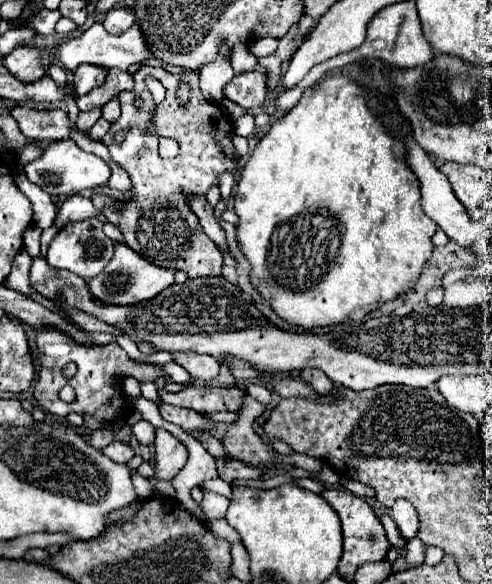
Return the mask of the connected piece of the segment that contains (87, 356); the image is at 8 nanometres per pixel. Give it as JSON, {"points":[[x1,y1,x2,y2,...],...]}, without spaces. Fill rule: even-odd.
{"points":[[41,326,35,328,35,346,37,346,37,358,41,364,39,378,35,384,35,400,39,406,51,414,57,416,67,416,71,412,77,412,81,416,91,416,101,424,119,424,125,422,133,414,133,406,123,394,123,378,133,376,139,382,155,382,157,378,163,378,167,384,173,382,171,376,167,376,159,366,153,364,139,364,137,360,129,358,127,352,117,344,109,342,105,346,89,346,89,344,79,344,75,342,69,334,53,328,53,326],[65,364,77,364,77,374,67,380,61,370],[63,386,71,386,75,390,75,402,63,402,59,398,59,390]]}

